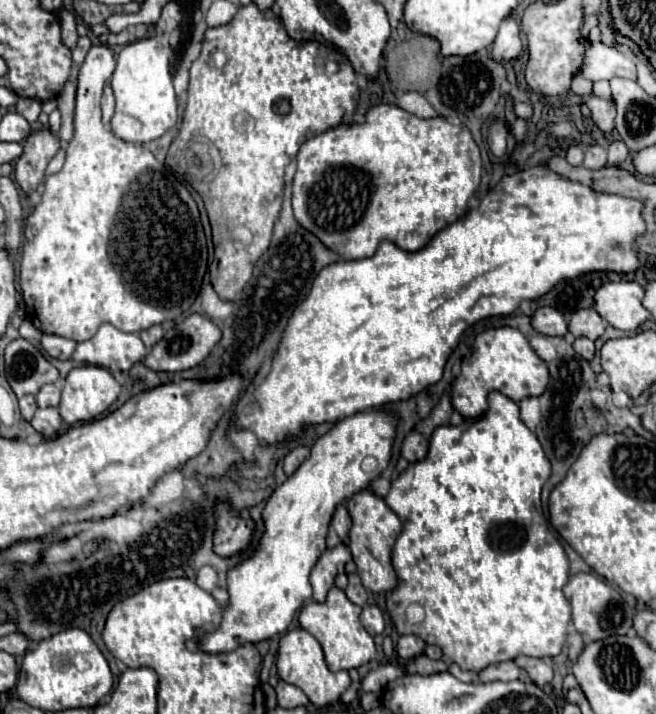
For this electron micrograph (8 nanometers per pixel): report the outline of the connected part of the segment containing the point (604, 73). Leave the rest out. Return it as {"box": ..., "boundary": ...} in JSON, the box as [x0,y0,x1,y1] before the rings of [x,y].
{"box":[576,43,636,81],"boundary":[[[590,43],[586,47],[584,61],[576,75],[590,79],[590,81],[602,81],[612,77],[630,77],[636,79],[634,61],[626,57],[624,53],[604,45],[604,43]]]}

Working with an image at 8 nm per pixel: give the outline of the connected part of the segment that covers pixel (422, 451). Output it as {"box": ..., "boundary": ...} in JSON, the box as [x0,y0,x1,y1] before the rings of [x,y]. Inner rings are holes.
{"box":[402,431,428,463],"boundary":[[[410,431],[402,445],[402,457],[408,463],[416,463],[416,461],[422,461],[426,453],[428,453],[428,441],[418,431]]]}

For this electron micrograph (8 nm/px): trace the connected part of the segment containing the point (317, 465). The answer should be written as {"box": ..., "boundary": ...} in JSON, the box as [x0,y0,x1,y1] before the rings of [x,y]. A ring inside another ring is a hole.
{"box":[190,411,400,653],"boundary":[[[362,411],[334,423],[334,427],[314,443],[310,457],[270,495],[264,507],[266,533],[258,551],[228,573],[230,605],[224,609],[222,625],[200,643],[190,643],[190,649],[222,653],[246,641],[258,643],[270,639],[288,629],[296,611],[312,597],[308,577],[318,557],[326,551],[326,533],[336,507],[366,489],[370,481],[388,467],[398,421],[400,417],[394,411]],[[366,457],[376,457],[378,469],[374,473],[362,471],[360,465]]]}

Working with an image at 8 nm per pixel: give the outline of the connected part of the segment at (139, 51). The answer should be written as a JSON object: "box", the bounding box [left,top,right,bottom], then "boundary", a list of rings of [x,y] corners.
{"box":[112,37,178,145],"boundary":[[[154,37],[130,43],[122,49],[112,75],[112,89],[116,97],[116,113],[112,117],[112,133],[126,141],[144,145],[168,133],[178,121],[176,93],[170,75],[170,43],[168,37]]]}

